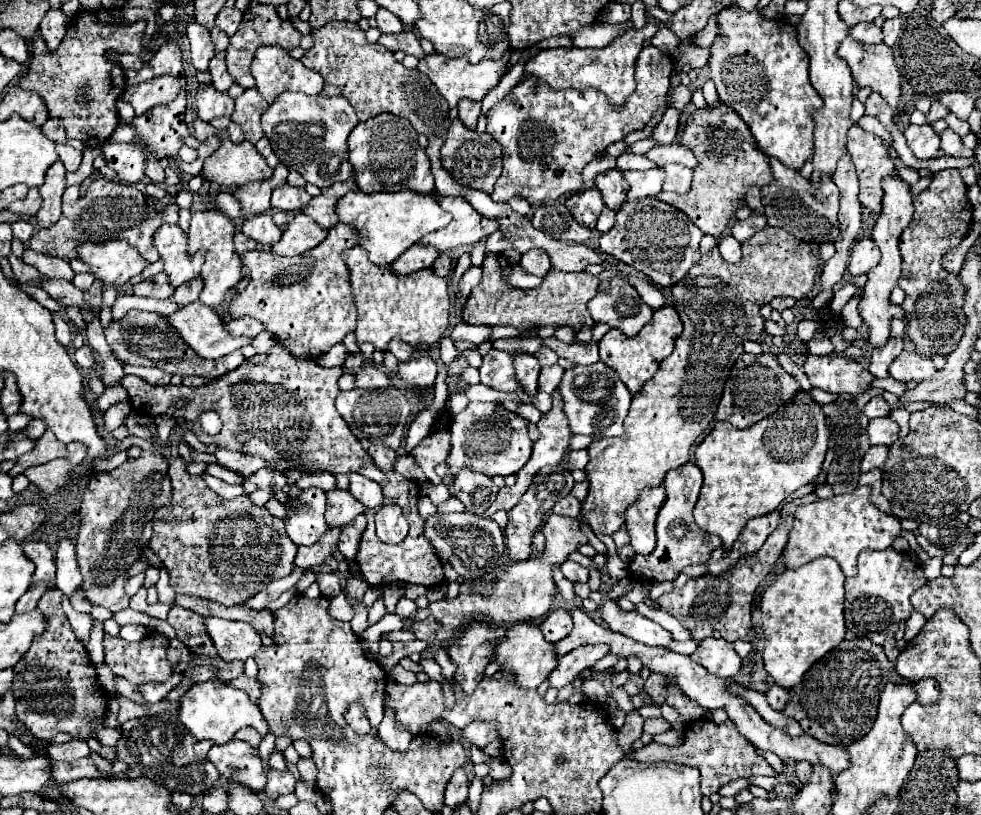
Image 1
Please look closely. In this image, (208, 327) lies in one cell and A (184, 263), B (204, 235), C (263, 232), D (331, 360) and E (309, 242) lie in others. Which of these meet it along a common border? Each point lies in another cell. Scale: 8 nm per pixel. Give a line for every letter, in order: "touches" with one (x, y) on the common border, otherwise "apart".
A: apart
B: touches (211, 307)
C: apart
D: apart
E: apart

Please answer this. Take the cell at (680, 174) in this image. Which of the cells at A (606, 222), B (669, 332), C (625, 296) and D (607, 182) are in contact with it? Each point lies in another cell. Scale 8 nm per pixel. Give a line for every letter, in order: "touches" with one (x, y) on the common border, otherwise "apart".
A: apart
B: apart
C: apart
D: apart

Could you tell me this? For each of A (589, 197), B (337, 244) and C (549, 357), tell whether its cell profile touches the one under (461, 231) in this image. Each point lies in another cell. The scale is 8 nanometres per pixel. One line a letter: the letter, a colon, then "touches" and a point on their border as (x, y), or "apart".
A: apart
B: apart
C: apart

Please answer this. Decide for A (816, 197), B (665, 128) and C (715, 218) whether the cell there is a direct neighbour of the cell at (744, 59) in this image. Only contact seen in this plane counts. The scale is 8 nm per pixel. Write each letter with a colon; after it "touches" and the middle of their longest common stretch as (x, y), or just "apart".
A: touches (789, 166)
B: apart
C: touches (747, 127)

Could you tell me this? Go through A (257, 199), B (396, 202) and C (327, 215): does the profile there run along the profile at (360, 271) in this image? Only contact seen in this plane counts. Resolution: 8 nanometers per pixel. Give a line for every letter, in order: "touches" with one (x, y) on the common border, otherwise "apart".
A: apart
B: touches (370, 259)
C: apart

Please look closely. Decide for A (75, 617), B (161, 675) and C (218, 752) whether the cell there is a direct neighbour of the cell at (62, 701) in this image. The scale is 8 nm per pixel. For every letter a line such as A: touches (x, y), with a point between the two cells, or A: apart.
A: touches (70, 623)
B: touches (98, 680)
C: apart

